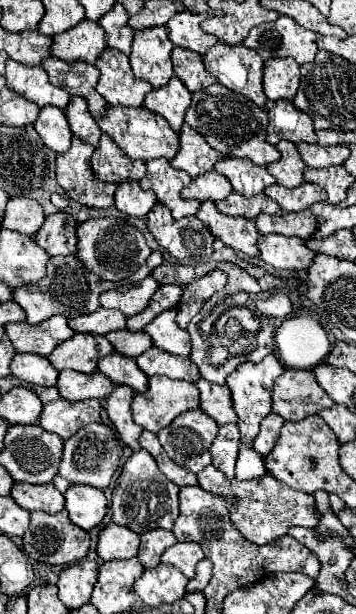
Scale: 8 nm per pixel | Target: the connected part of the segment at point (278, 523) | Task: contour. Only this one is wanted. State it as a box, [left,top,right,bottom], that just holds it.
[198,465,320,545]

